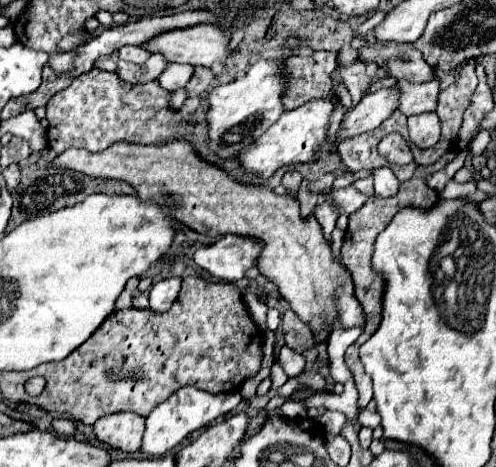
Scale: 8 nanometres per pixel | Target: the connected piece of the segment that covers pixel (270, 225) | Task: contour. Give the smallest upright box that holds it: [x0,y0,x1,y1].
[47,139,365,343]

